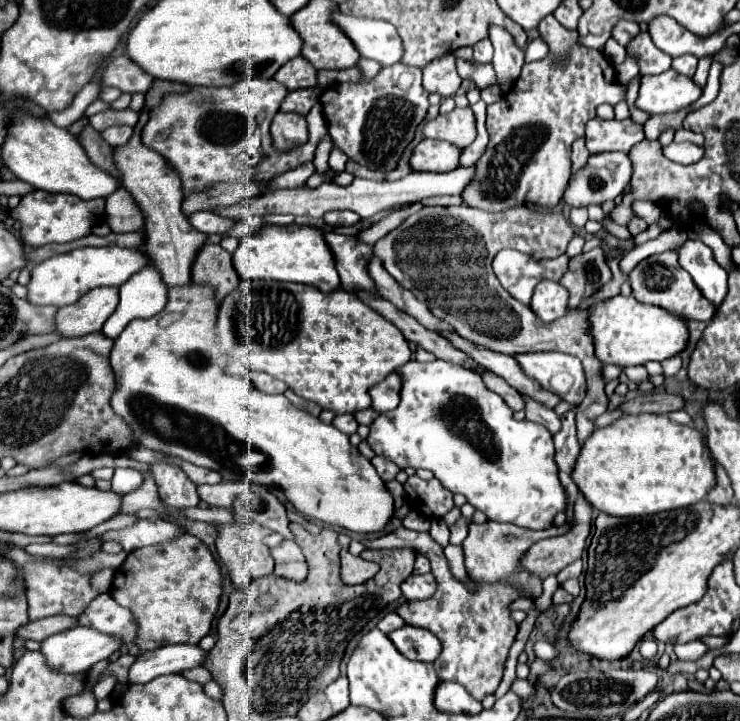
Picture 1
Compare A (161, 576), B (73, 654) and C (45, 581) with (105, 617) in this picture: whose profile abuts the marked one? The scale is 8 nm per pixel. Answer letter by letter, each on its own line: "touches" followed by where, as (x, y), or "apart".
A: touches (126, 609)
B: touches (101, 631)
C: touches (88, 604)

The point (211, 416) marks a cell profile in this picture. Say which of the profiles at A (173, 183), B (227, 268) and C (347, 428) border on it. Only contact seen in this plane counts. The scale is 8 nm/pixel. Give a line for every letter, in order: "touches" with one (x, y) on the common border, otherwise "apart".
A: touches (179, 285)
B: touches (208, 285)
C: touches (339, 430)

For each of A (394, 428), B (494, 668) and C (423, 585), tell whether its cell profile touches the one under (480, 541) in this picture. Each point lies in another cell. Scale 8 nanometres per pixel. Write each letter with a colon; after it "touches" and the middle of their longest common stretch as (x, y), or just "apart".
A: touches (519, 526)
B: touches (506, 581)
C: apart

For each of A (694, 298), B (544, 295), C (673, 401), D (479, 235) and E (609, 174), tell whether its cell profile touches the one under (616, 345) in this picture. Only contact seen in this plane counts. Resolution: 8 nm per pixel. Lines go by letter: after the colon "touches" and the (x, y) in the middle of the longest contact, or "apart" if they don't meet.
A: touches (659, 306)
B: apart
C: apart
D: touches (593, 339)
E: apart

